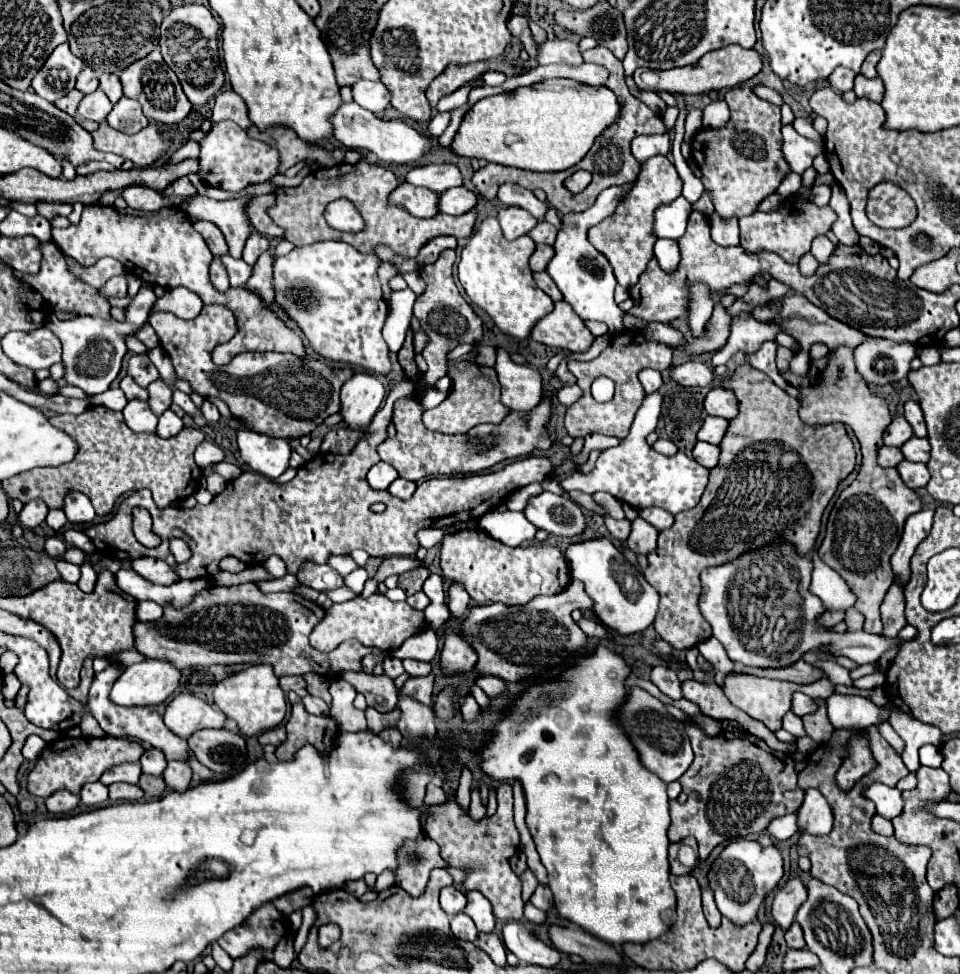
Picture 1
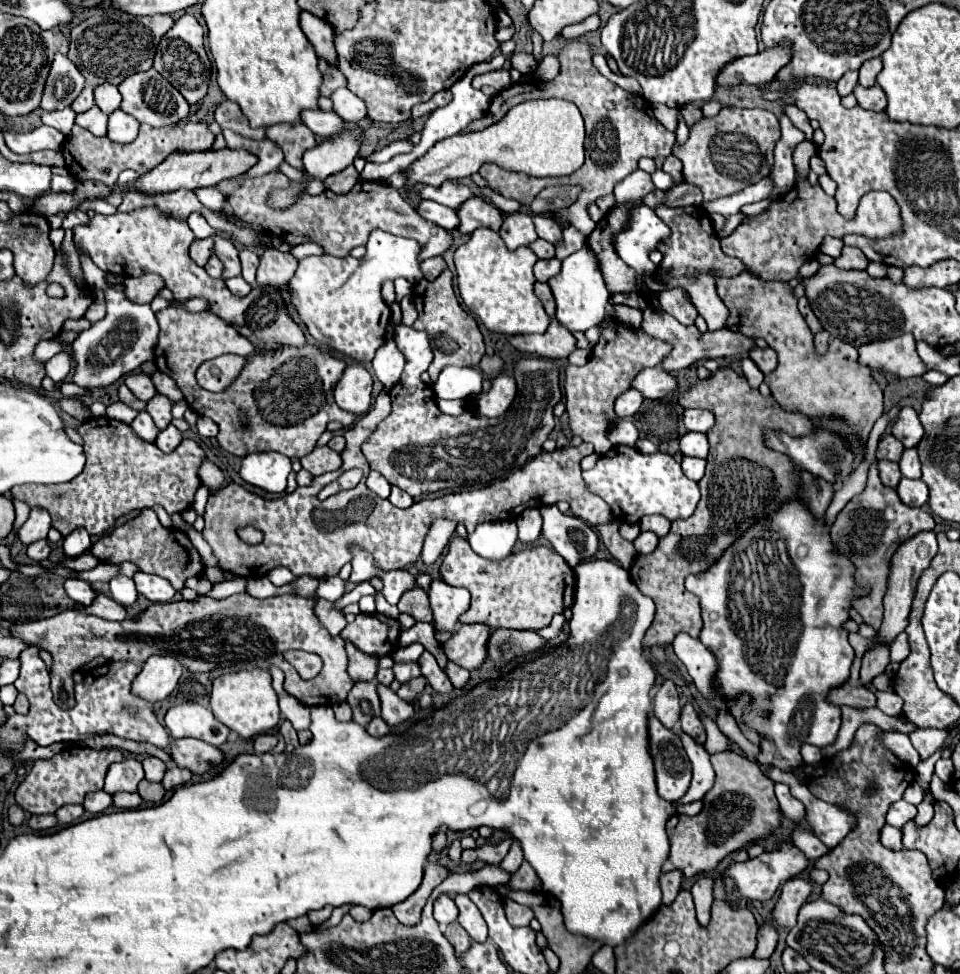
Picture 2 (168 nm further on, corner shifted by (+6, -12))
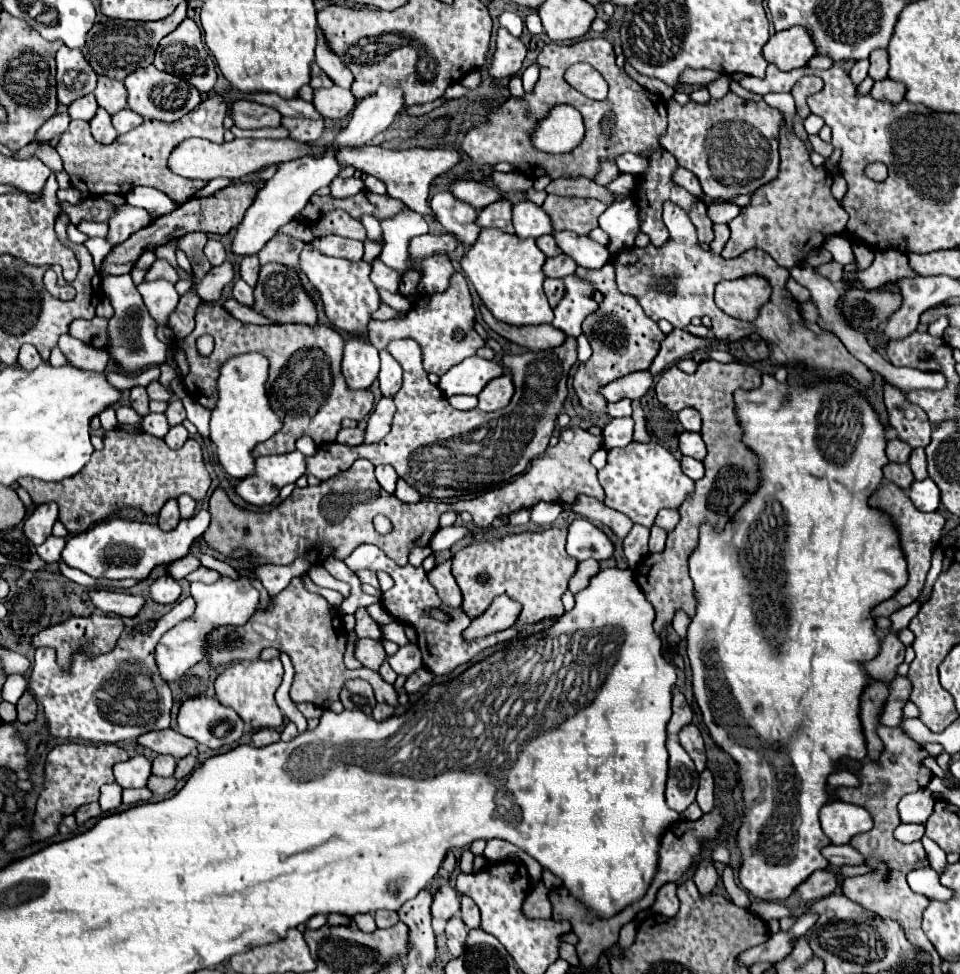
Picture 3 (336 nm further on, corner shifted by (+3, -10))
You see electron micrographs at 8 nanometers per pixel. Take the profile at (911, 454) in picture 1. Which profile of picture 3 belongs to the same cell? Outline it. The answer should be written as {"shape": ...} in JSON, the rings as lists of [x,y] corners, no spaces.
{"shape":[[[914,448],[912,450],[910,460],[908,460],[908,466],[914,472],[914,478],[916,480],[924,480],[928,476],[926,474],[926,454],[924,454],[924,448]]]}

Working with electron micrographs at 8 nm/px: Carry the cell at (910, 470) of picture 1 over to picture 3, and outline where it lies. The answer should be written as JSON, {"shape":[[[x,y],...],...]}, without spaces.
{"shape":[[[930,478],[922,482],[912,482],[912,486],[908,488],[908,496],[912,504],[922,512],[932,512],[940,504],[940,490]]]}

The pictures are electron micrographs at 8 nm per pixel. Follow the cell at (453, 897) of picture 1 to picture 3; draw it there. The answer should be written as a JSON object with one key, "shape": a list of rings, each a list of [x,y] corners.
{"shape":[[[442,886],[434,894],[432,916],[440,920],[450,920],[452,916],[458,916],[458,914],[460,914],[460,894],[450,886]]]}

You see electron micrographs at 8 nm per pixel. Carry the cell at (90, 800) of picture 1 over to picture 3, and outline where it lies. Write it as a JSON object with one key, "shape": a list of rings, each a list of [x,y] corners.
{"shape":[[[116,782],[102,786],[98,802],[102,806],[102,812],[114,812],[114,810],[118,810],[120,804],[122,804],[122,788]]]}

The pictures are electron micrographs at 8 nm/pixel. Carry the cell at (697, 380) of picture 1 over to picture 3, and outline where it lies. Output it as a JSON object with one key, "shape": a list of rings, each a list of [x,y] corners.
{"shape":[[[642,370],[642,372],[632,372],[628,376],[622,376],[620,380],[614,380],[610,384],[606,384],[602,388],[602,394],[606,396],[608,402],[618,402],[622,398],[642,398],[650,392],[654,380],[652,380],[652,372],[650,370]]]}

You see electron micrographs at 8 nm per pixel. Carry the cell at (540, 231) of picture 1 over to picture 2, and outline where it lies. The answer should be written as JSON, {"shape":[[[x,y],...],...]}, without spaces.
{"shape":[[[541,238],[535,240],[529,248],[537,254],[537,258],[553,258],[555,256],[555,246],[545,242],[545,240],[541,240]]]}

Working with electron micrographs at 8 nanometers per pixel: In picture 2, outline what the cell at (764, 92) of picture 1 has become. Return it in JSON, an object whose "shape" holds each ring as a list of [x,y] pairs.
{"shape":[[[788,104],[785,106],[785,114],[791,118],[791,122],[807,136],[807,140],[809,142],[813,142],[813,128],[811,128],[811,124],[809,124],[809,118],[807,118],[807,114],[803,112],[803,110],[799,110],[795,104]]]}

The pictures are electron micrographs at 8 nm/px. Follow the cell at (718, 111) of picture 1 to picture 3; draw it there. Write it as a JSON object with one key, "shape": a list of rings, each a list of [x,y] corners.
{"shape":[[[722,76],[722,78],[718,78],[716,82],[708,84],[710,96],[712,96],[714,100],[720,100],[722,96],[726,96],[726,94],[728,94],[728,84],[730,84],[730,76]]]}

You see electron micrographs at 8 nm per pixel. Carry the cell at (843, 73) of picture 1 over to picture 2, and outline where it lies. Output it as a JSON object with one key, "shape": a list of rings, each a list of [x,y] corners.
{"shape":[[[847,72],[839,82],[837,82],[837,90],[841,96],[847,96],[853,92],[853,88],[857,86],[857,78],[859,78],[859,72]]]}

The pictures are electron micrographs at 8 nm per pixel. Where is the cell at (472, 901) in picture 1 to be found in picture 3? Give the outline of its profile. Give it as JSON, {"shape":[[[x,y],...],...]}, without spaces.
{"shape":[[[462,896],[462,920],[468,928],[480,928],[480,912],[470,896]]]}

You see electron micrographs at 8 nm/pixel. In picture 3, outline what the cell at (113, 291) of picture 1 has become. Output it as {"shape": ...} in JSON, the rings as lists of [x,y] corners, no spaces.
{"shape":[[[156,260],[148,270],[146,270],[146,282],[150,280],[168,280],[172,284],[178,282],[178,274],[174,272],[174,268],[170,268],[170,264],[166,264],[166,260]]]}

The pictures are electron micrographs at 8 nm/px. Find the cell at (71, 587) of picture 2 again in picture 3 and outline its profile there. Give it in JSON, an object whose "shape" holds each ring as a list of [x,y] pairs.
{"shape":[[[90,590],[88,592],[92,604],[108,614],[118,616],[134,616],[144,606],[144,598],[132,596],[126,592],[114,592],[114,590]]]}

